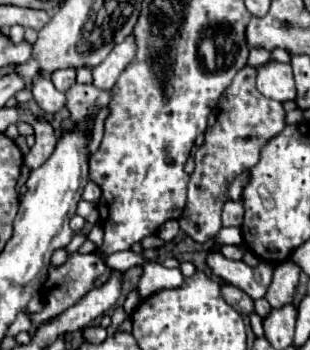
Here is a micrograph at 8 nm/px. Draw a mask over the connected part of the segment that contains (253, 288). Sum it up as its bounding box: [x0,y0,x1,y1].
[207,248,273,300]

